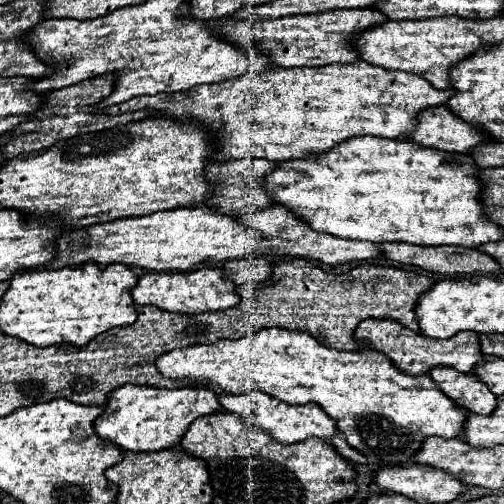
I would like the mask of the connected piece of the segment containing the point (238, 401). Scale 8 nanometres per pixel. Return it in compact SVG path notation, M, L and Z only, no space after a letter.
M259 390L245 392L243 396L237 396L237 394L235 394L235 396L233 396L233 394L219 396L219 404L223 406L223 410L241 416L247 424L255 426L257 430L267 432L269 436L273 436L275 440L279 440L279 442L283 442L283 444L295 444L295 442L307 440L307 438L311 438L311 436L329 440L329 438L337 432L335 422L333 422L317 404L291 406L291 404L285 404L285 402L273 398L273 396L265 394L265 392L259 392Z

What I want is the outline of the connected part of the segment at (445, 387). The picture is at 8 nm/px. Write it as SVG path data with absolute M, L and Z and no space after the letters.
M433 368L429 376L435 384L461 408L473 414L489 416L497 406L497 396L475 376L475 374L461 374L455 368Z

